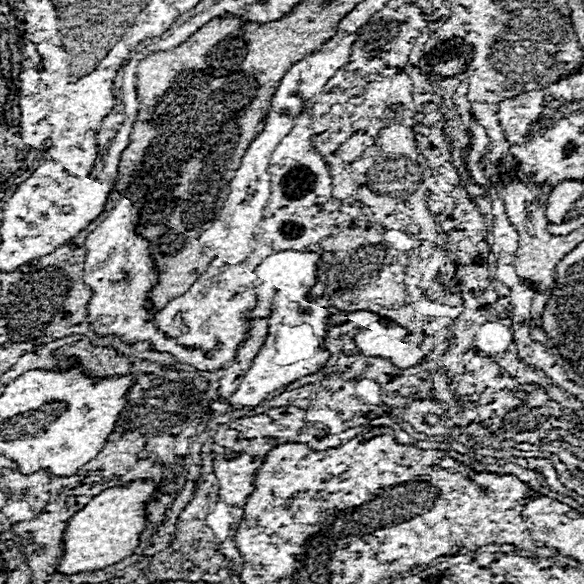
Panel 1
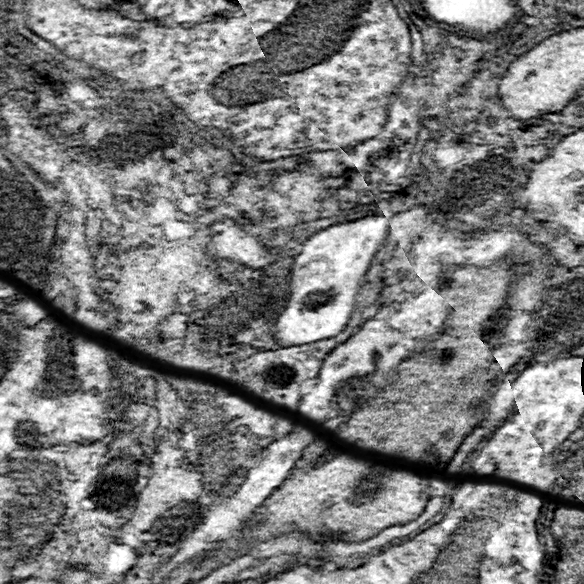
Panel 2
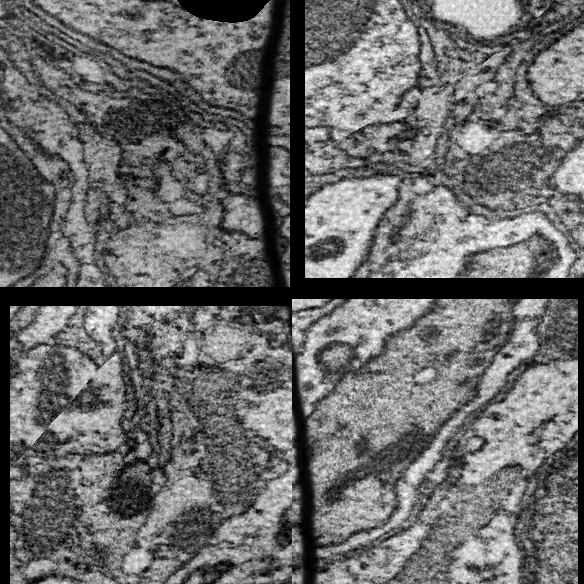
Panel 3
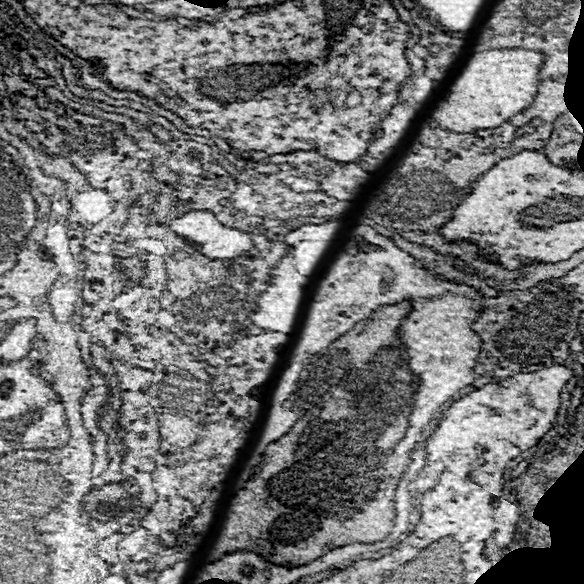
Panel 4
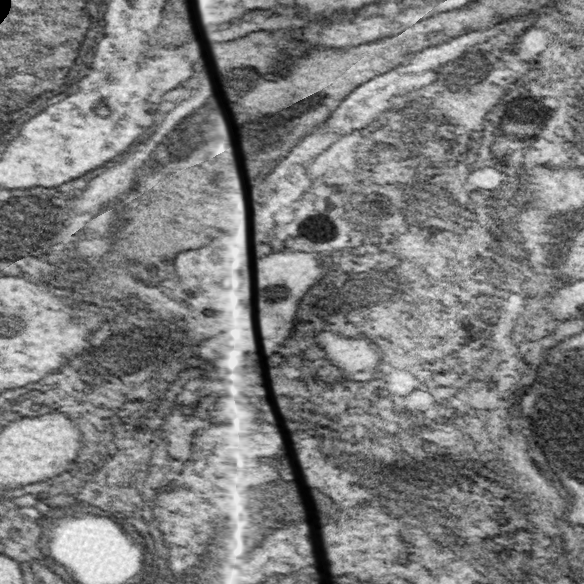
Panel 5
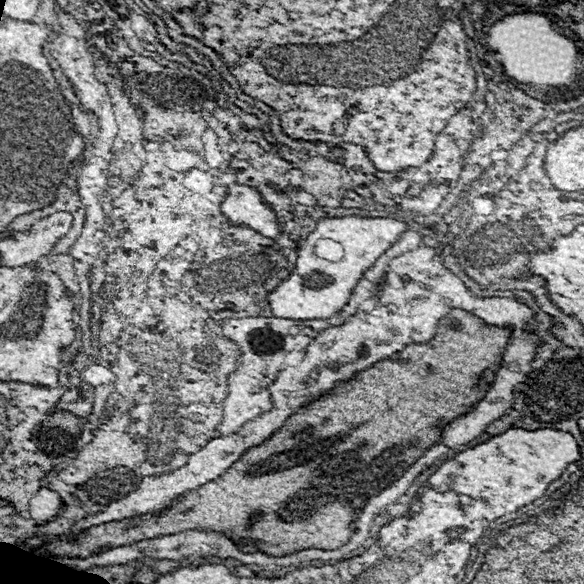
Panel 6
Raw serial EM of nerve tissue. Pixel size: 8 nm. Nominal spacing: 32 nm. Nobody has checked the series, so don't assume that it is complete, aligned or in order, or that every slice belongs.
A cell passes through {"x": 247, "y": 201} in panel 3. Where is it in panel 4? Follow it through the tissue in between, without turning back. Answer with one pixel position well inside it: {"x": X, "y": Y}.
{"x": 201, "y": 229}

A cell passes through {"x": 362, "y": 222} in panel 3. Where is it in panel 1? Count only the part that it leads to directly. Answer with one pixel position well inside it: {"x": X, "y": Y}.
{"x": 293, "y": 348}

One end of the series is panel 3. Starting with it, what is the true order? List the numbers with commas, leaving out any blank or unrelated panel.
3, 2, 6, 5, 1, 4

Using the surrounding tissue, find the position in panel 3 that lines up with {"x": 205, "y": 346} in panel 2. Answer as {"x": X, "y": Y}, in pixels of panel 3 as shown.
{"x": 239, "y": 324}

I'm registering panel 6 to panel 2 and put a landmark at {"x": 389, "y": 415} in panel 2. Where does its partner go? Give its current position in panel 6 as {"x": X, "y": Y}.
{"x": 364, "y": 406}

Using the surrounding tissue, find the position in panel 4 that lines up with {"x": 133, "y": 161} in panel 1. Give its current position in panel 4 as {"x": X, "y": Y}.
{"x": 393, "y": 429}

